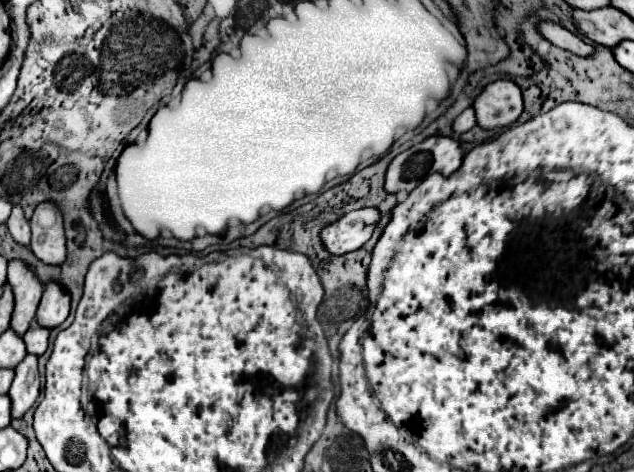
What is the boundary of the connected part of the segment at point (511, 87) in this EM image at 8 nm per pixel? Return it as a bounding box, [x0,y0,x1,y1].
[472,79,524,129]

